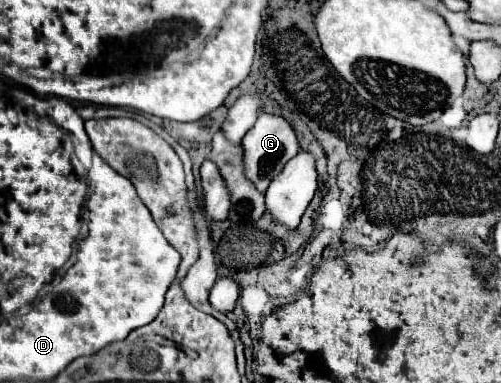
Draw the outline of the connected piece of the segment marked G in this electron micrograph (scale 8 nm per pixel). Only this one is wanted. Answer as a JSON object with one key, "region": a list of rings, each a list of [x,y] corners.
{"region":[[[261,113],[255,127],[249,129],[249,133],[243,137],[243,149],[245,149],[243,165],[247,177],[257,185],[257,189],[265,191],[271,179],[283,169],[283,165],[299,153],[299,143],[293,127],[283,117],[273,113]]]}

